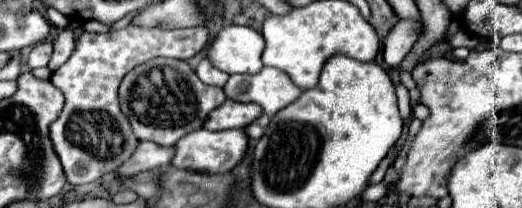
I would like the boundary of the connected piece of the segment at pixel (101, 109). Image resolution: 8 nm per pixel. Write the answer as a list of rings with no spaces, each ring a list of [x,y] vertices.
[[[128,25],[120,31],[108,31],[108,33],[82,33],[76,41],[76,49],[72,57],[52,73],[50,81],[64,93],[66,103],[60,113],[60,117],[50,125],[50,137],[52,145],[56,149],[56,155],[60,157],[64,175],[70,185],[84,185],[98,181],[104,173],[114,171],[120,167],[136,149],[138,139],[134,137],[128,119],[122,115],[118,105],[118,87],[126,73],[130,73],[136,65],[146,63],[154,57],[172,57],[172,59],[190,59],[198,51],[202,51],[208,43],[208,29],[206,27],[190,27],[190,29],[144,29],[136,25]]]

